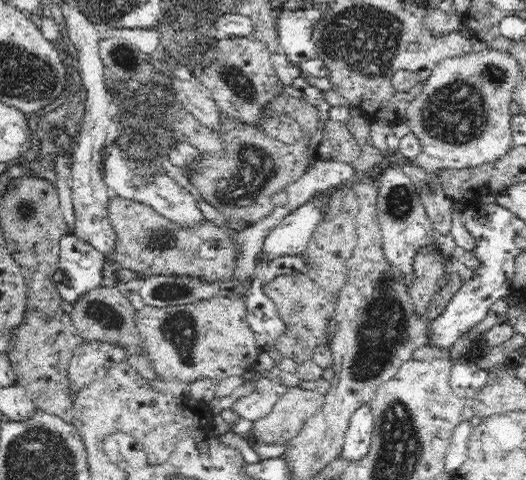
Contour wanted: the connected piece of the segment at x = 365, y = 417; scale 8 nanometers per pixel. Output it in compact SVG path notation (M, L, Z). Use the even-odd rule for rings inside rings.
M364 406L351 416L351 421L344 436L340 455L346 462L362 460L371 449L374 421L370 407Z

